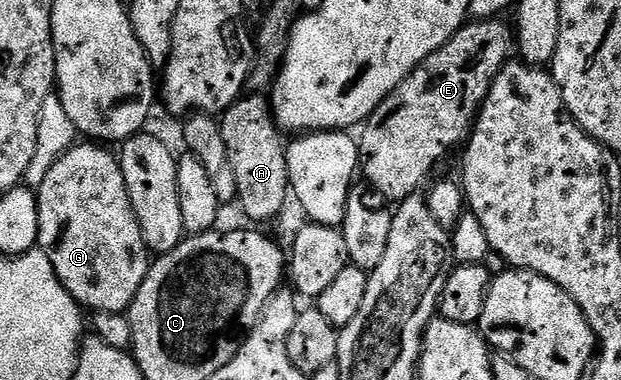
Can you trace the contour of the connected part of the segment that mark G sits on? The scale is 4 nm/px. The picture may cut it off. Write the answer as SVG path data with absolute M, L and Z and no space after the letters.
M78 142L48 170L44 182L38 189L38 242L37 247L48 254L52 270L68 290L68 294L83 309L91 313L117 312L125 313L152 263L152 252L146 246L141 224L133 210L129 198L128 186L119 164L119 157L110 153L106 146L94 142Z

